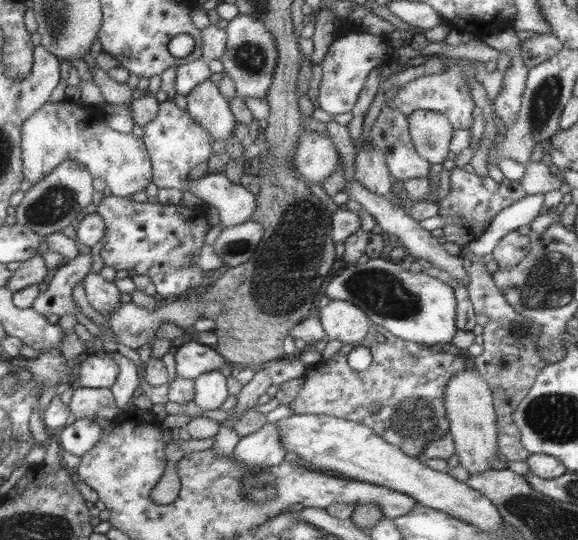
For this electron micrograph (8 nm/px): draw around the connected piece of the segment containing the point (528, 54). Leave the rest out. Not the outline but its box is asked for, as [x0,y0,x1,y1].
[519,33,561,69]

